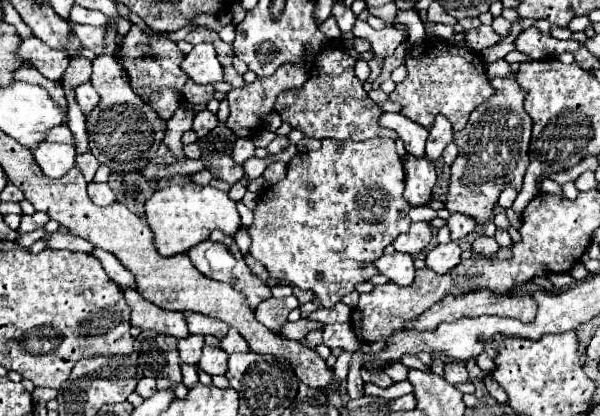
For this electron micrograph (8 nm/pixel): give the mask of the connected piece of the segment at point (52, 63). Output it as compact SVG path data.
M37 37L21 39L17 57L21 57L21 61L37 67L37 71L51 81L59 81L69 65L69 57L65 53L51 49Z

